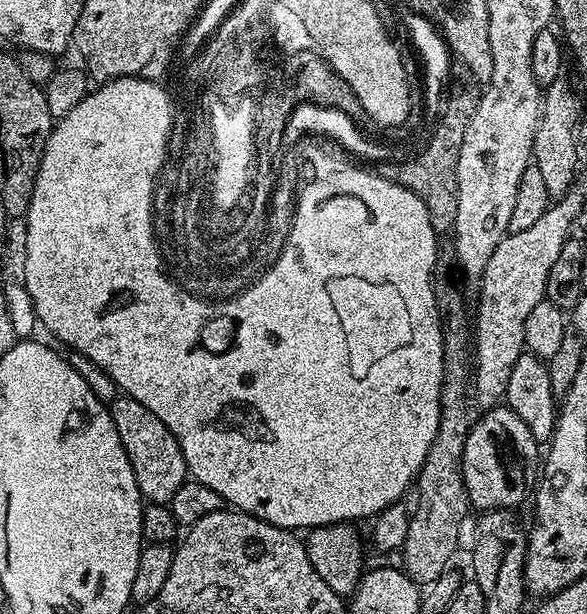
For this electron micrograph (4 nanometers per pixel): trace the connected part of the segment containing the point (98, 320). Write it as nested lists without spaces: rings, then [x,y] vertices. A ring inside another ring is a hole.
[[[138,76],[108,80],[95,88],[98,89],[87,91],[86,97],[51,127],[24,217],[26,257],[22,260],[22,280],[39,322],[59,340],[59,345],[67,344],[71,353],[87,356],[96,362],[96,366],[116,382],[119,393],[148,406],[148,410],[172,430],[184,454],[187,473],[204,486],[216,490],[231,509],[246,512],[272,526],[313,530],[329,524],[369,521],[390,504],[399,503],[417,481],[424,458],[428,458],[432,438],[436,438],[444,382],[442,319],[436,306],[432,279],[440,259],[440,236],[432,224],[427,223],[425,212],[420,210],[421,198],[399,184],[387,186],[386,180],[374,180],[377,171],[369,167],[359,166],[354,172],[345,171],[346,185],[368,200],[370,220],[318,220],[318,212],[295,207],[296,226],[293,237],[283,248],[281,263],[264,274],[254,291],[241,293],[236,302],[229,303],[224,310],[200,319],[196,302],[165,285],[162,275],[156,273],[157,260],[154,260],[154,248],[150,248],[150,236],[142,217],[150,204],[150,180],[154,180],[154,168],[158,168],[158,160],[166,157],[166,146],[170,143],[173,122],[170,98],[161,83],[141,80]]]

